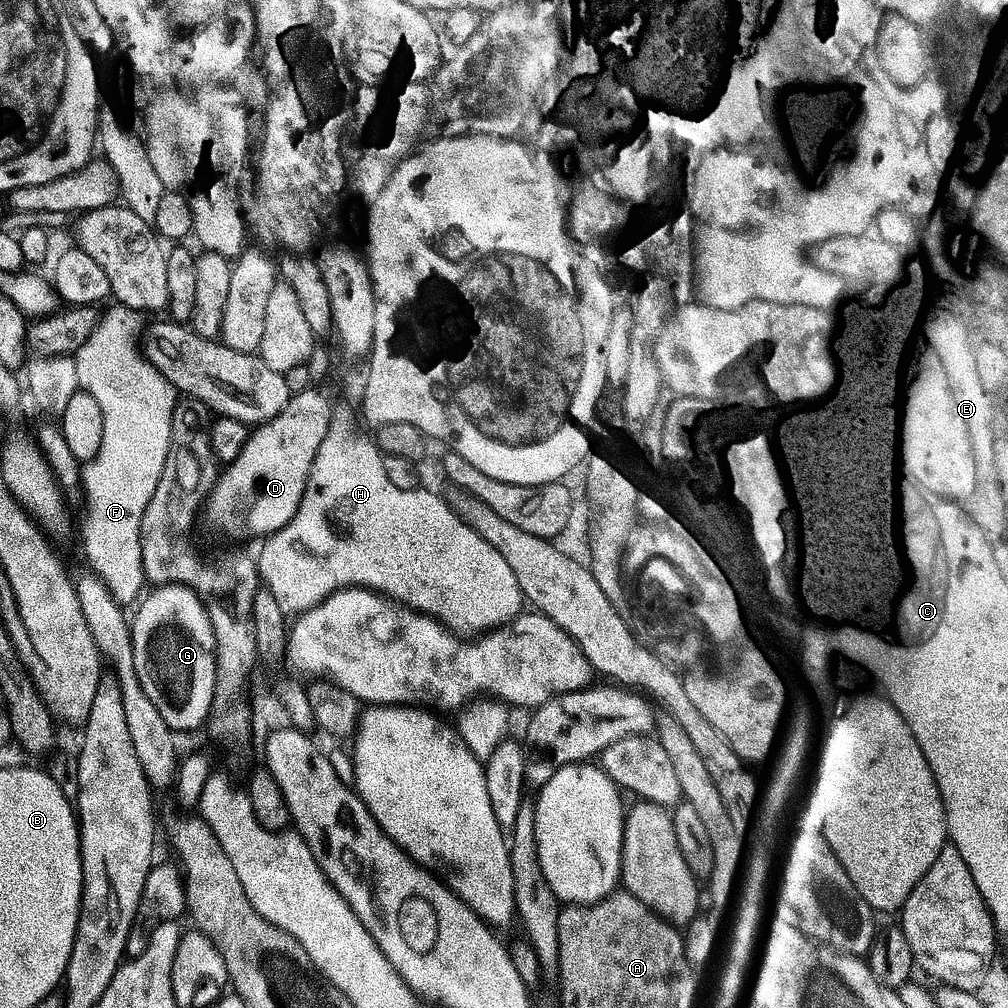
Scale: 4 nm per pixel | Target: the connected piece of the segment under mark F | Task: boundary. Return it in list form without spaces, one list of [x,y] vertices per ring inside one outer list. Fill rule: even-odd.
[[[116,306],[113,312],[103,313],[92,336],[74,353],[80,387],[95,398],[102,409],[102,418],[106,418],[102,450],[98,450],[98,458],[82,468],[82,496],[88,499],[88,513],[84,516],[84,552],[92,563],[91,571],[104,581],[121,606],[135,605],[146,588],[140,537],[142,514],[146,514],[146,506],[150,506],[150,498],[154,498],[154,490],[158,490],[158,478],[162,478],[162,470],[170,454],[172,419],[178,403],[176,389],[138,347],[140,320],[141,313]]]

